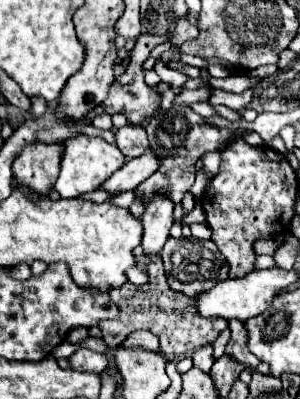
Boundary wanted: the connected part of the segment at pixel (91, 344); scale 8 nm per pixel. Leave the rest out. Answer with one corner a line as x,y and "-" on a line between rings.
88,337
86,341
83,340
78,343
78,346
79,348
85,347
99,353
105,353
108,349
108,346
106,345
103,339
95,337

